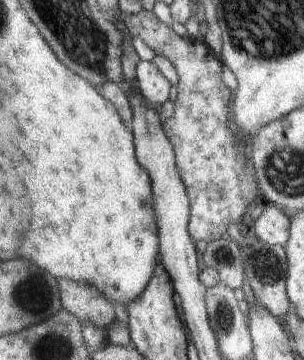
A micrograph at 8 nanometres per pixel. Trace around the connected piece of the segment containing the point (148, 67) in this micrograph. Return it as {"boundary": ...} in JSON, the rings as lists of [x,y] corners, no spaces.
{"boundary":[[[139,61],[136,66],[136,86],[138,92],[152,105],[163,104],[169,98],[168,78],[153,61]]]}

